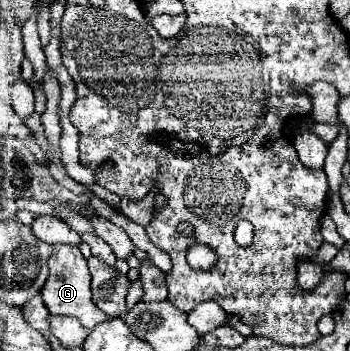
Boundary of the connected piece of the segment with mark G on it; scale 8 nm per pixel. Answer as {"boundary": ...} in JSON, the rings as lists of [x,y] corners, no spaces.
{"boundary":[[[54,245],[54,253],[50,255],[48,269],[50,269],[50,275],[48,275],[48,281],[42,289],[42,297],[44,297],[44,303],[46,303],[46,307],[52,315],[76,317],[82,323],[82,327],[88,329],[88,331],[110,319],[92,301],[90,271],[88,271],[86,259],[82,257],[78,247],[74,247],[74,245]]]}

